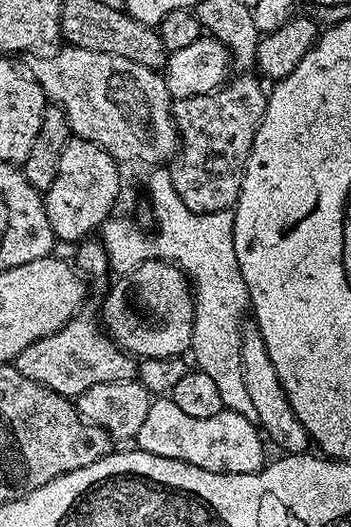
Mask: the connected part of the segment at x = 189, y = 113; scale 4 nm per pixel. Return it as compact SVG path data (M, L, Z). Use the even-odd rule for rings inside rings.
M248 72L235 76L208 95L206 102L185 103L184 112L177 111L174 116L178 147L166 167L178 198L195 212L235 209L254 134L258 134L258 126L266 114L268 92L260 85L261 77Z

